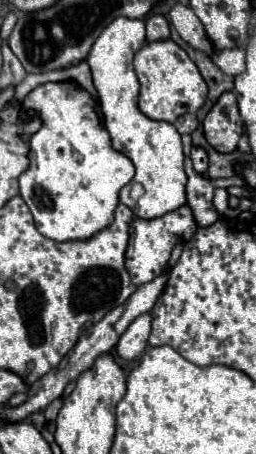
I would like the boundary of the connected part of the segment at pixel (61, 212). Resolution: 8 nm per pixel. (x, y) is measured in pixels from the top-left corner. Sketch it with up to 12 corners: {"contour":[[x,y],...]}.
{"contour":[[47,82],[21,102],[19,192],[37,230],[87,240],[113,222],[133,162],[97,100]]}

